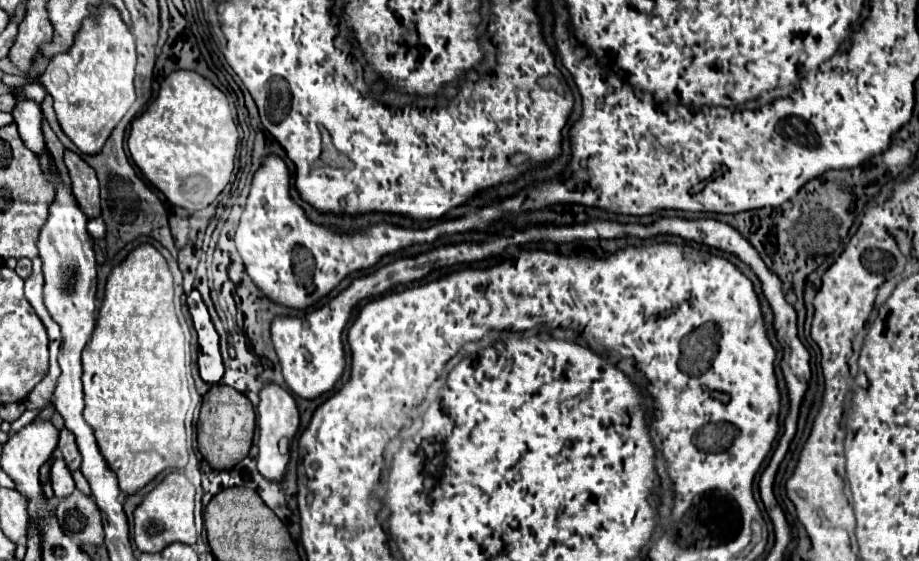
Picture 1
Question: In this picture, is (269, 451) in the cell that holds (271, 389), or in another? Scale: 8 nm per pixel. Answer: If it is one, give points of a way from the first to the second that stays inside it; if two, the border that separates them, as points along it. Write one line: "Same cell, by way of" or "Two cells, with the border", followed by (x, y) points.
Same cell, by way of (270, 418)

